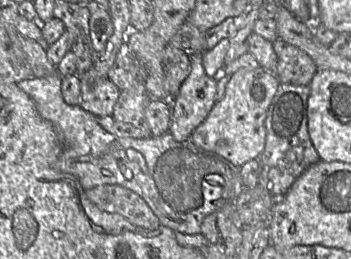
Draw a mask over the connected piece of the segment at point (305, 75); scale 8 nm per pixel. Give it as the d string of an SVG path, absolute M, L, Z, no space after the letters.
M279 37L273 42L273 49L277 56L274 74L280 84L309 86L318 70L315 62L304 51Z

